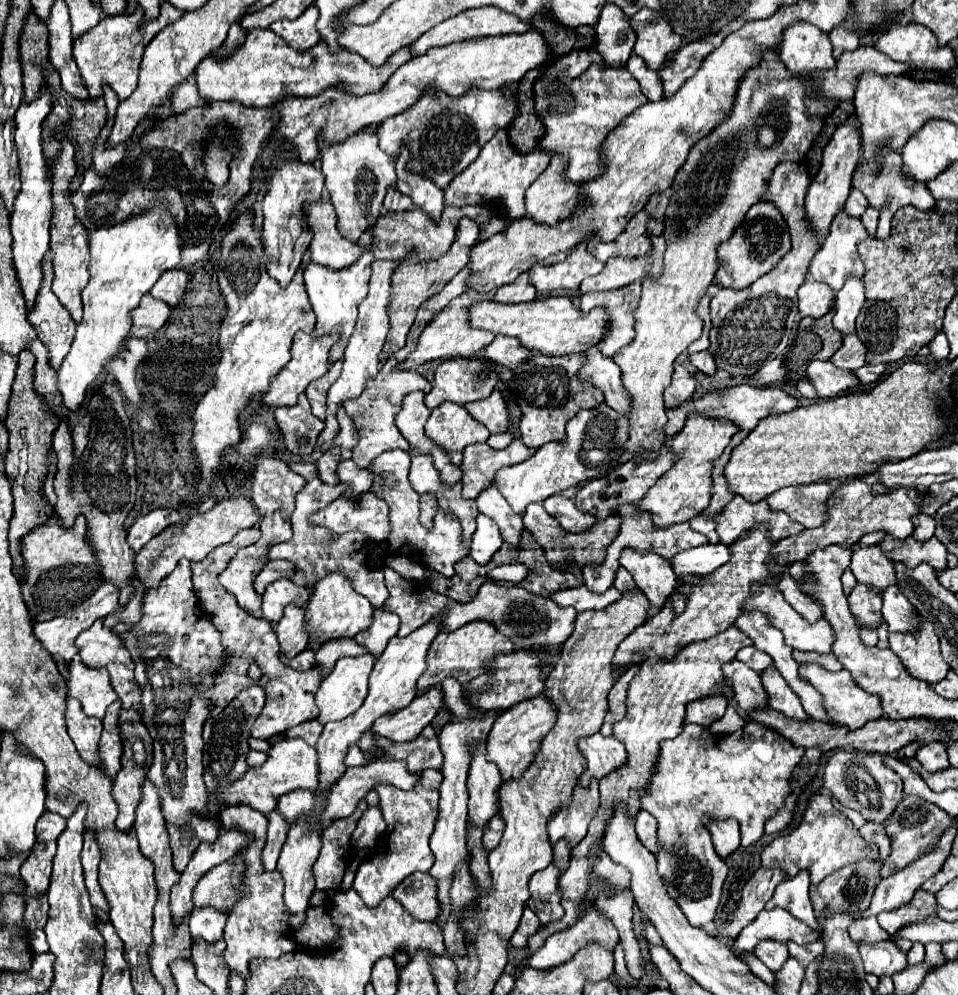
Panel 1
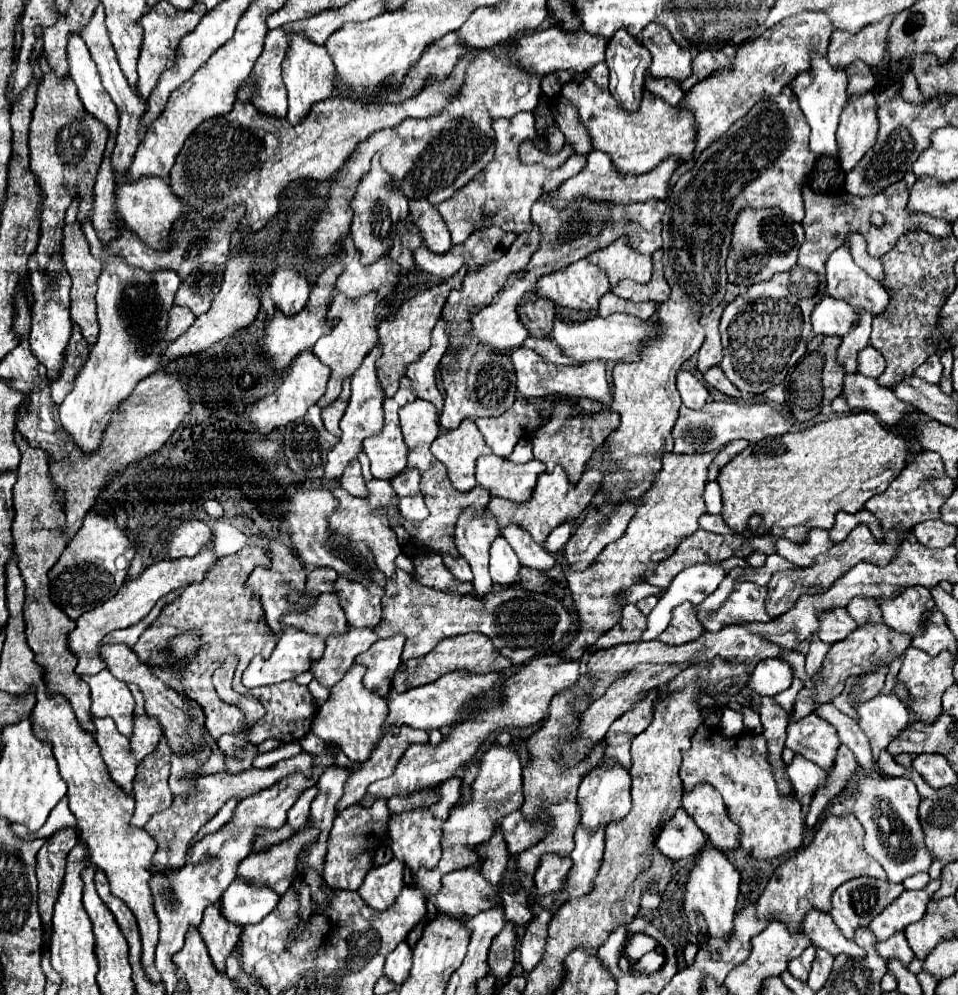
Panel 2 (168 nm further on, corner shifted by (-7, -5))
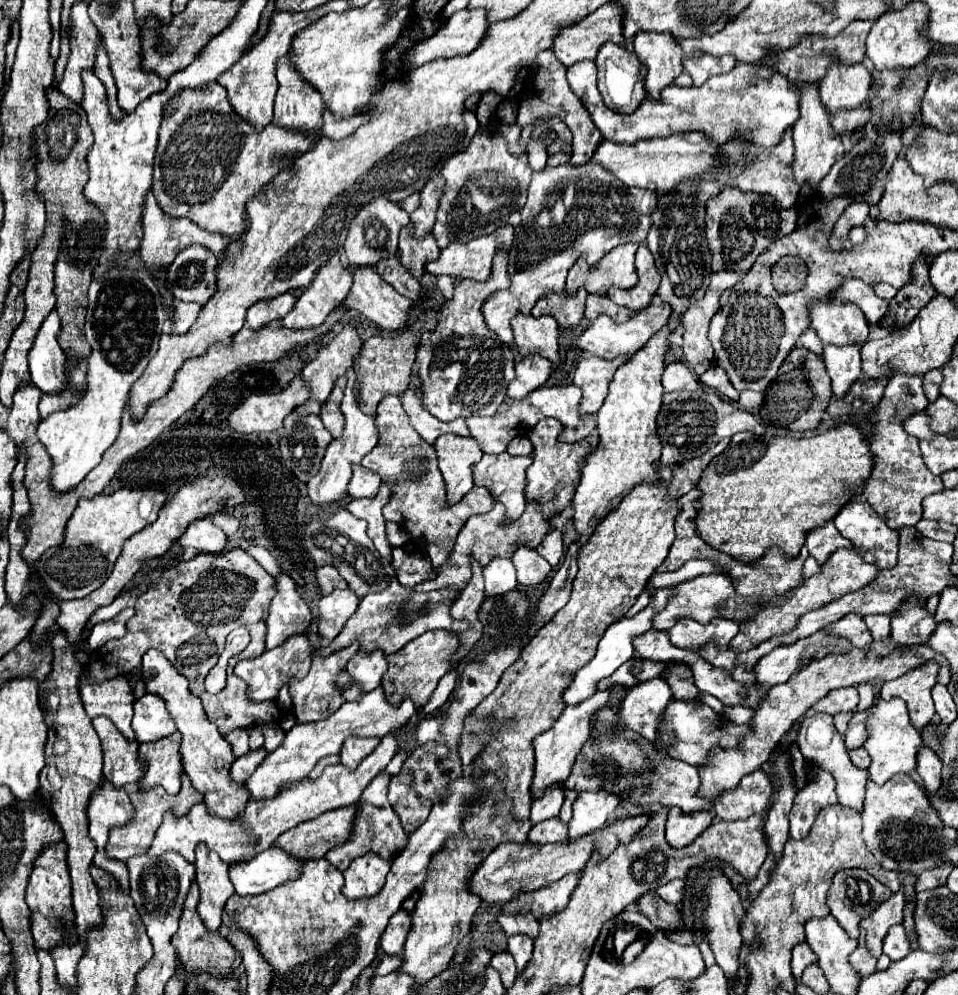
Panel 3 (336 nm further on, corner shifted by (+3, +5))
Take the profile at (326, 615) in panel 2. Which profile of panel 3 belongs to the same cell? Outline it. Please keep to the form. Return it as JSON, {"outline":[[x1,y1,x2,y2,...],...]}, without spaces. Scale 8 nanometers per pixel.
{"outline":[[338,589,338,591,332,591,330,595,322,597,318,603,320,637,332,641,342,631,342,627,350,619,350,615,354,615,358,603,360,603,360,599,350,589]]}

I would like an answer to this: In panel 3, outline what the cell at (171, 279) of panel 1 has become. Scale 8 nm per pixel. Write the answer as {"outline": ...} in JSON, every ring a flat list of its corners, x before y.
{"outline":[[192,245,178,253,168,267,168,291,180,301,194,301,204,305,216,291,214,269,218,259,204,245]]}

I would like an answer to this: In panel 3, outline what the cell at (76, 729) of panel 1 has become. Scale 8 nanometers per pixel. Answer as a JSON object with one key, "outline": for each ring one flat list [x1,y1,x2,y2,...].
{"outline":[[106,717,92,719,92,725,102,741,104,777,110,779,114,787,136,783,144,771,142,763,138,761,138,743,120,735,114,723]]}

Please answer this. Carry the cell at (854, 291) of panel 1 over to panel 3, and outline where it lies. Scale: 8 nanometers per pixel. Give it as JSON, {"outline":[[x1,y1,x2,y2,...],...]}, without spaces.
{"outline":[[824,345,824,363,832,379,834,397,844,397,848,387,862,377,860,345]]}

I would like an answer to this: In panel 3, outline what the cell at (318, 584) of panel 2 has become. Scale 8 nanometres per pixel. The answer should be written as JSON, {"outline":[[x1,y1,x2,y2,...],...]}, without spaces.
{"outline":[[324,565,316,569,316,585,320,589,320,595,328,595,332,589,346,589,346,581,340,577,340,573,332,565]]}

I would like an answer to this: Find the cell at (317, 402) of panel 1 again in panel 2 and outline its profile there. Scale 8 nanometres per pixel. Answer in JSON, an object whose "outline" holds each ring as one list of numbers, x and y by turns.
{"outline":[[346,379,346,381,344,381,344,387,342,387,340,397,338,397,332,405,328,405,328,407,322,411,324,427,326,427,332,435,336,435,336,437,340,437,340,433,342,433,342,431,340,431,340,427,338,427,338,423,340,423,340,419,342,419,344,411,346,411,348,399,350,399,350,379]]}

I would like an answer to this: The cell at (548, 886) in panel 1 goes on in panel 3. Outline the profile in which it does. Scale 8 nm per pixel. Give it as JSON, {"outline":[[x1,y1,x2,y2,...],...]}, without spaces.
{"outline":[[548,819,542,821,538,825,534,825,528,833,528,843,540,845,540,843,566,843,568,835,566,835,566,825,560,823,560,819]]}

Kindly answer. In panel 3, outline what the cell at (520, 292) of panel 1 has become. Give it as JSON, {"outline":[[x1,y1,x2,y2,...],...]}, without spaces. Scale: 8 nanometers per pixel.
{"outline":[[516,315,512,319,514,341,522,355,538,353,558,365,558,323,552,315]]}

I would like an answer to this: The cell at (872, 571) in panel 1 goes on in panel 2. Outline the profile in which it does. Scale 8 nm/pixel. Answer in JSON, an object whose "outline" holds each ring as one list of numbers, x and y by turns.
{"outline":[[912,587,912,589,904,589,904,593,896,597,896,601,888,601,888,603,884,601,880,609,884,613,886,625,896,629,898,633,916,637,924,633,924,621,926,621,924,613,934,611,936,603,928,589]]}

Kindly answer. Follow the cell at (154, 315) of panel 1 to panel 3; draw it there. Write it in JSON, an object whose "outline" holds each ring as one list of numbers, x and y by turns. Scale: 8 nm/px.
{"outline":[[178,299,172,301,172,319,170,319,170,327,172,333,186,333,192,323,196,321,200,311,200,305,196,303,182,303]]}

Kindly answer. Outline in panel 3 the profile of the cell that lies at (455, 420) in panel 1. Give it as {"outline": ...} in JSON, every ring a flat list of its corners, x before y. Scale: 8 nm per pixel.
{"outline":[[440,435,434,443,438,465,446,481,446,493,450,503,460,501,472,487,472,465,484,455,474,437]]}

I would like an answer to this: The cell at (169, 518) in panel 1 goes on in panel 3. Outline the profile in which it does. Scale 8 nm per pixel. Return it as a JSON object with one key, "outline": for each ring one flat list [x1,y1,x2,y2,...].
{"outline":[[196,519,194,523,190,523,190,529,184,531,178,543,184,549,194,547,200,553,220,553,226,545,226,535,210,519]]}

